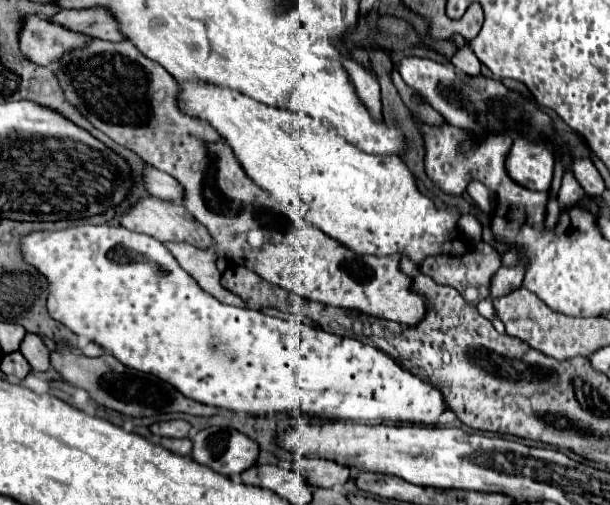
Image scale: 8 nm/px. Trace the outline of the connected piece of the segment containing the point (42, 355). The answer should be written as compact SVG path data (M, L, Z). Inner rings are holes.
M27 333L27 337L23 337L23 345L19 347L19 351L33 369L37 371L49 369L49 349L43 345L39 337L35 337L35 333Z

